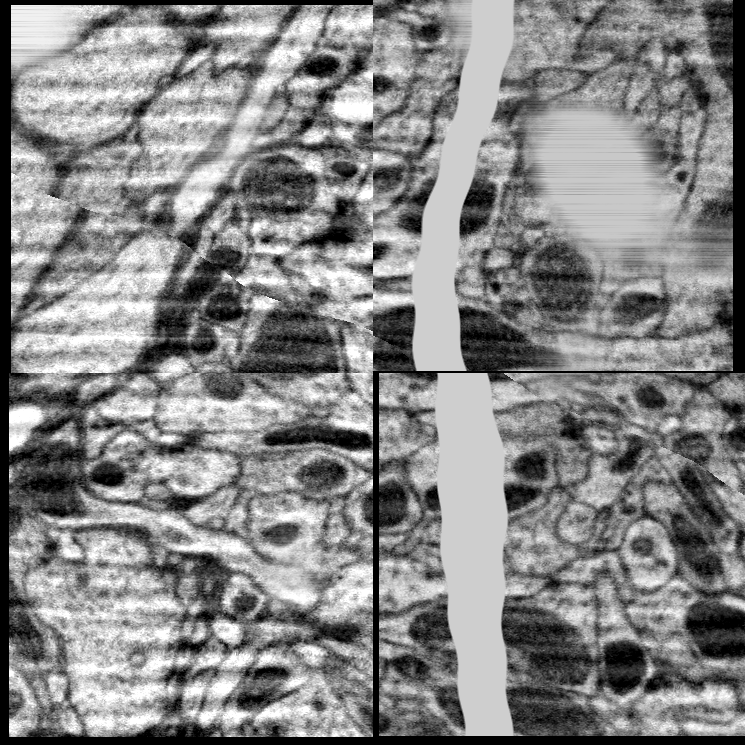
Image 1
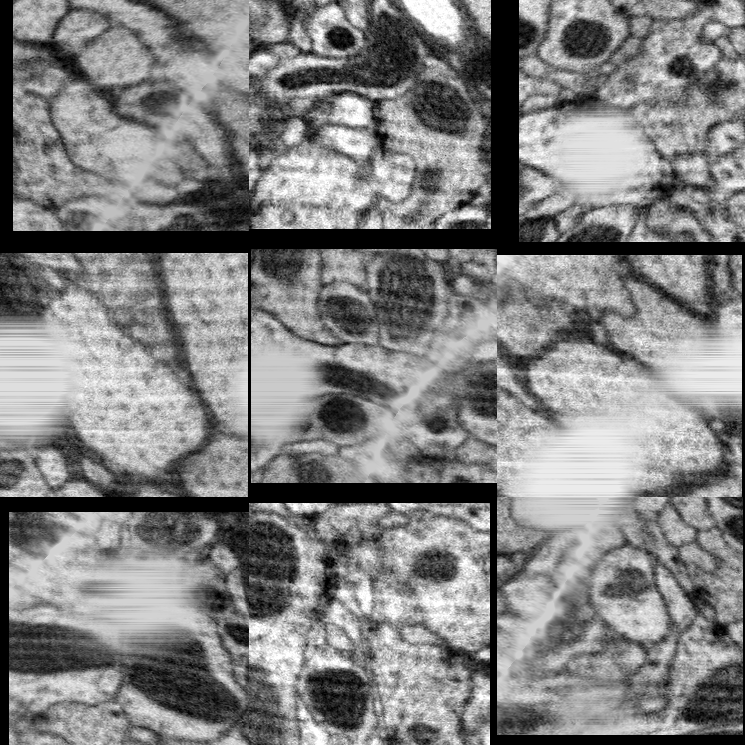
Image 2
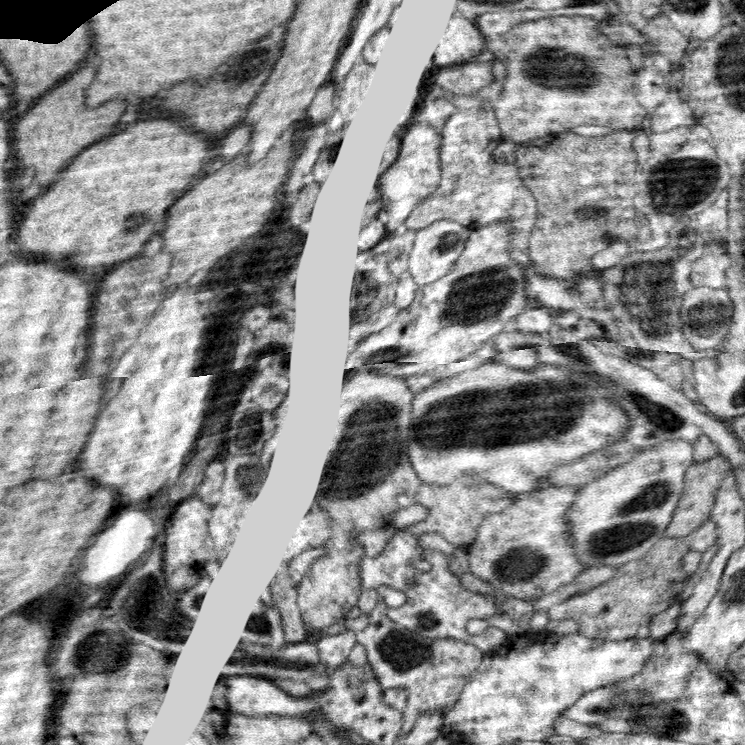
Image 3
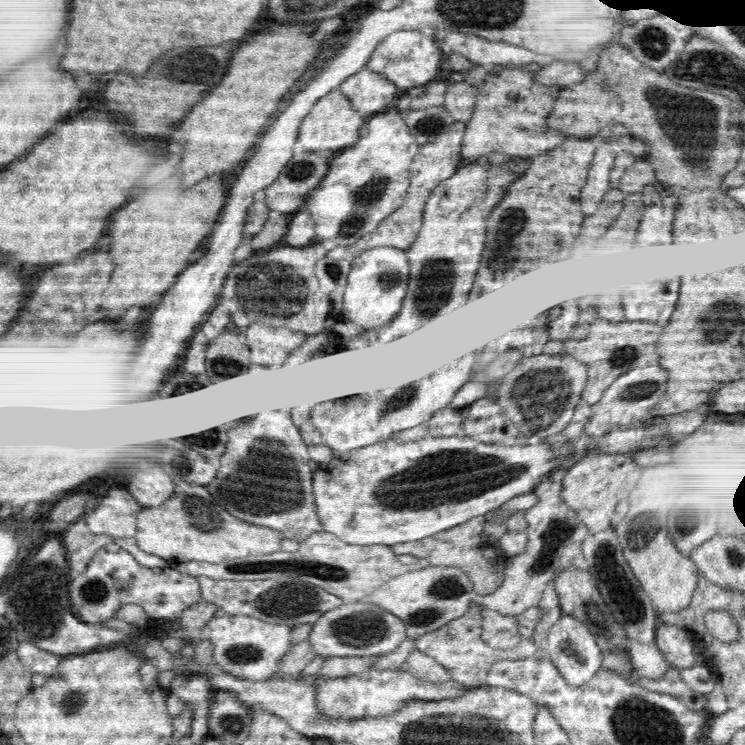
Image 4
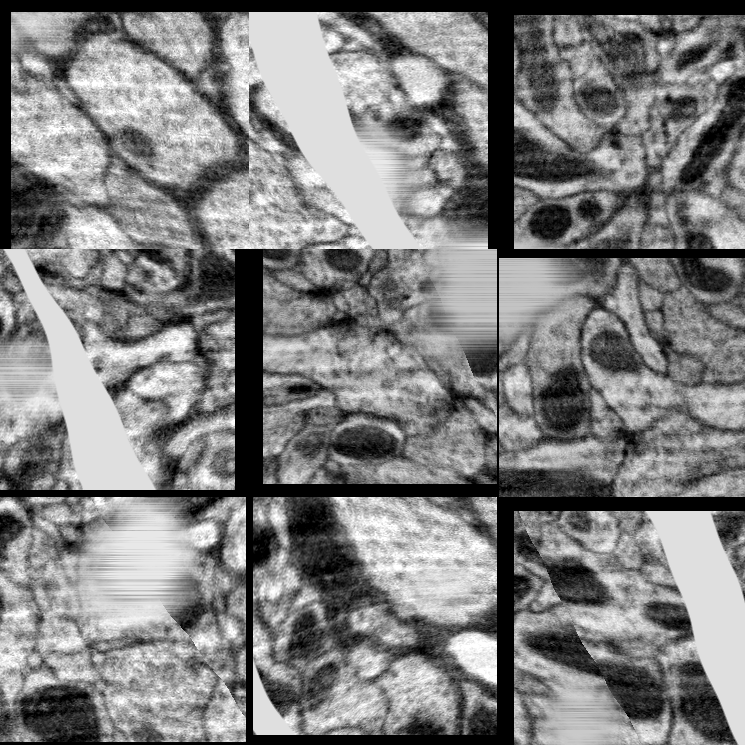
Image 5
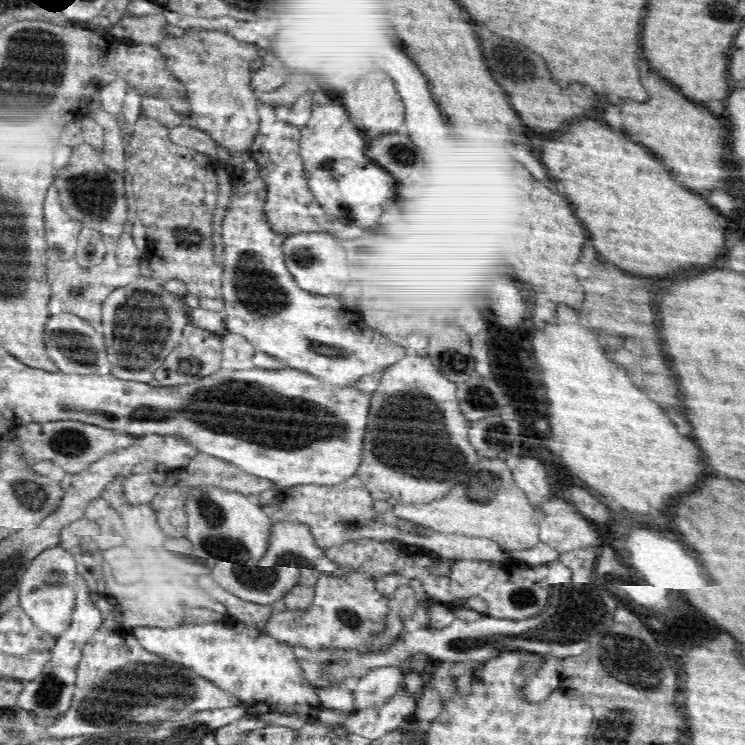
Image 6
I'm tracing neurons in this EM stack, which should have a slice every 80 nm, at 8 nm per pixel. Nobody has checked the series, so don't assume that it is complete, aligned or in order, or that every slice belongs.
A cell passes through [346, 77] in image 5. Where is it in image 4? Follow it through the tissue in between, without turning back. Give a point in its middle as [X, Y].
[330, 127]

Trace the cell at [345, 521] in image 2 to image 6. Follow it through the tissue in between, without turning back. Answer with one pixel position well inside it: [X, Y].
[149, 30]

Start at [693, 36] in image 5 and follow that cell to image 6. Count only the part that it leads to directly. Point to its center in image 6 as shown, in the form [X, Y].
[289, 208]

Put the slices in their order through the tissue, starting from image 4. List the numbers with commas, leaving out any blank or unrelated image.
4, 1, 6, 2, 3, 5

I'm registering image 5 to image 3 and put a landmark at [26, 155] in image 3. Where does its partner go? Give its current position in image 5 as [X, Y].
[211, 60]

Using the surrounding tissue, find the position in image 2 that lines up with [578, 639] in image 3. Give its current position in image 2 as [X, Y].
[531, 116]

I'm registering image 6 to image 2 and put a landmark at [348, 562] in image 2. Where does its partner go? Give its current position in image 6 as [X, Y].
[116, 66]

